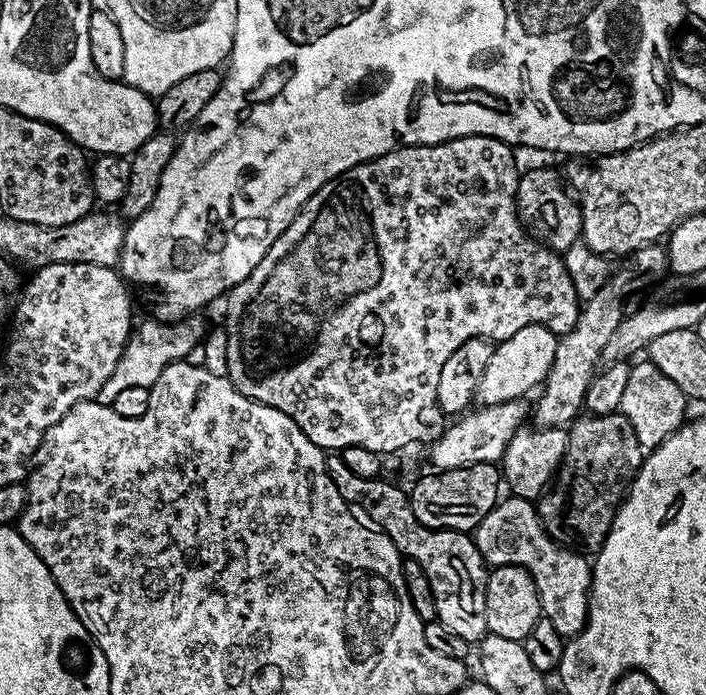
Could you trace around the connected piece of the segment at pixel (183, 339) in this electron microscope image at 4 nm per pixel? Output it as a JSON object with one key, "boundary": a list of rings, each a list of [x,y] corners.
{"boundary":[[[193,314],[171,322],[161,322],[155,318],[147,318],[141,324],[139,321],[133,327],[128,345],[122,350],[122,358],[118,358],[118,366],[114,366],[114,374],[110,374],[110,378],[106,378],[106,386],[102,386],[98,397],[100,403],[111,406],[116,395],[129,386],[151,388],[154,382],[158,382],[158,374],[162,374],[166,366],[170,366],[175,360],[185,359],[205,339],[204,324],[200,318]]]}

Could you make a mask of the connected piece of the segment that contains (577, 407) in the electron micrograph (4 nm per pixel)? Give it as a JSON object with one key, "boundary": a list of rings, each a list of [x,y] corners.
{"boundary":[[[656,242],[636,249],[624,263],[622,268],[615,269],[609,275],[607,282],[593,298],[581,305],[574,328],[557,339],[551,370],[548,371],[543,387],[539,389],[540,397],[536,404],[534,400],[535,427],[567,429],[581,415],[586,390],[597,371],[600,353],[622,320],[624,302],[632,295],[645,291],[644,288],[653,287],[669,269],[667,249]]]}

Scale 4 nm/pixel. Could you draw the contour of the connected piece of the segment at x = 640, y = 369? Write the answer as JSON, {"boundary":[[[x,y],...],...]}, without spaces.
{"boundary":[[[647,358],[641,359],[641,364],[633,363],[630,367],[630,379],[626,381],[626,390],[622,394],[620,415],[634,426],[634,435],[646,450],[657,448],[670,434],[674,434],[686,423],[689,415],[690,400],[678,390],[671,378],[666,378],[658,366],[651,364]]]}

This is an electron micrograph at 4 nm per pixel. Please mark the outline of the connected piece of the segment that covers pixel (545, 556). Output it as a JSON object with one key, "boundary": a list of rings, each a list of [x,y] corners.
{"boundary":[[[508,494],[482,518],[474,539],[485,564],[501,568],[509,564],[525,568],[534,578],[543,619],[554,622],[554,630],[565,638],[577,636],[588,617],[588,591],[592,589],[592,564],[587,555],[565,548],[552,539],[540,521],[537,505]]]}

